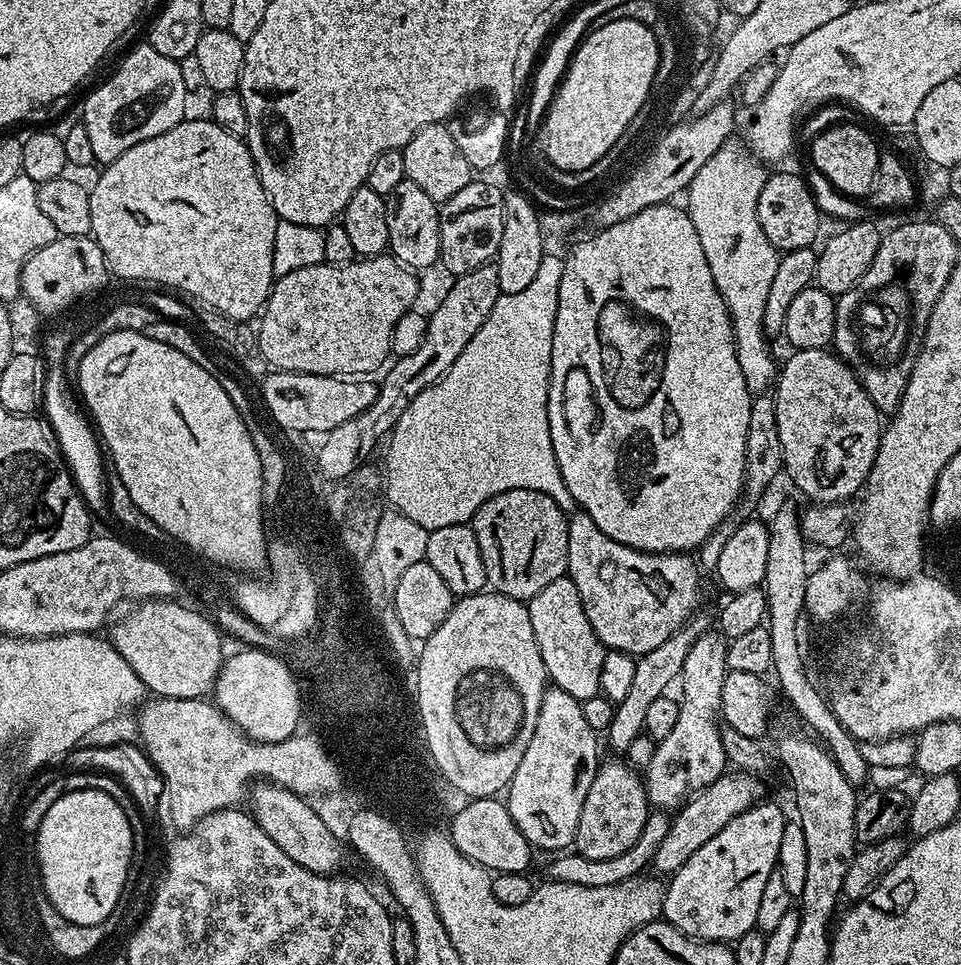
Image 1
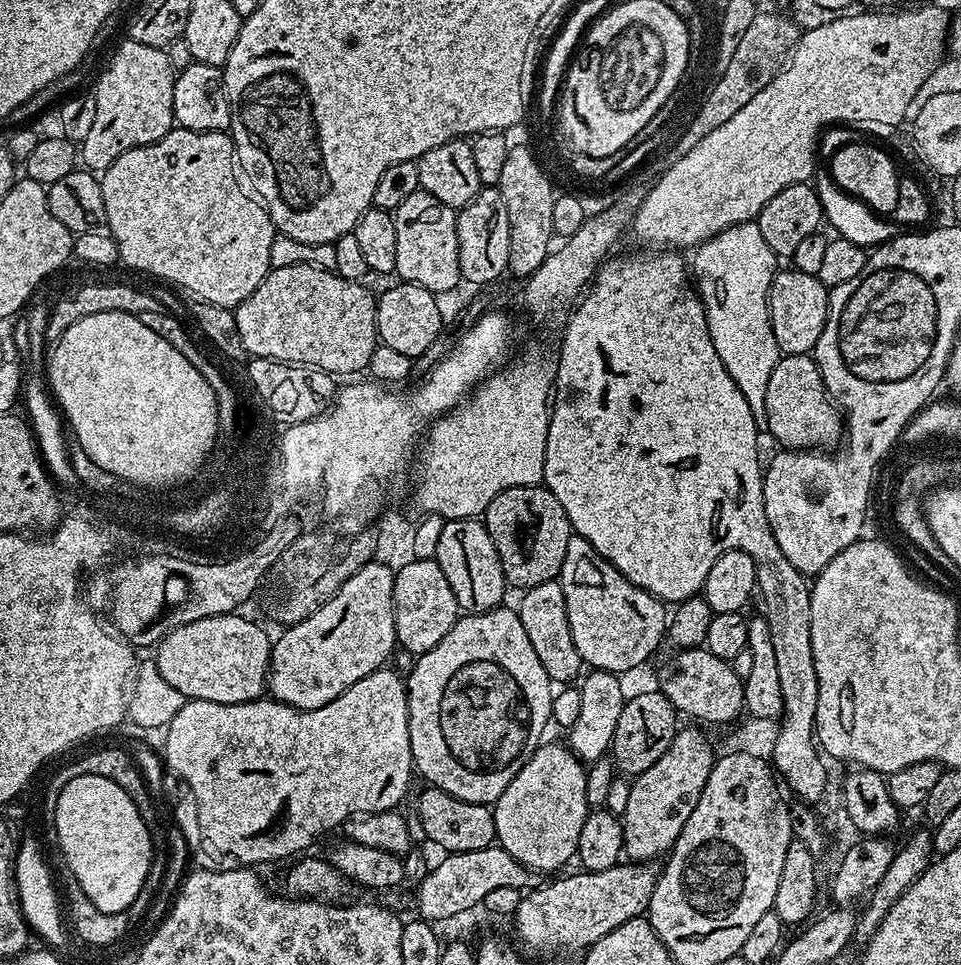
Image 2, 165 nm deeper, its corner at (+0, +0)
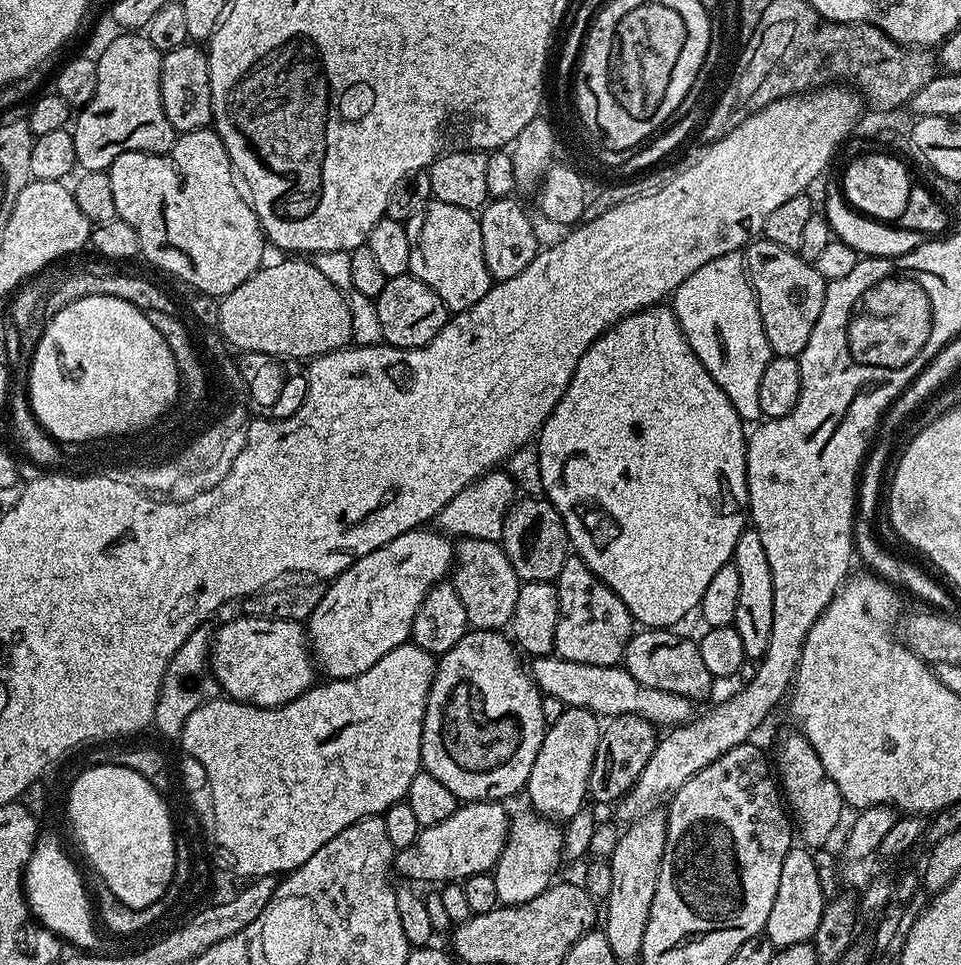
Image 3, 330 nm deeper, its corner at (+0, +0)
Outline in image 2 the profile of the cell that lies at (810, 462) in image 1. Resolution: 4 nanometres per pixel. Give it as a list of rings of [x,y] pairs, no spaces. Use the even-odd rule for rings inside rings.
[[[781,355],[766,386],[766,422],[767,435],[772,435],[784,450],[832,450],[841,443],[845,421],[828,397],[822,374],[811,355]]]

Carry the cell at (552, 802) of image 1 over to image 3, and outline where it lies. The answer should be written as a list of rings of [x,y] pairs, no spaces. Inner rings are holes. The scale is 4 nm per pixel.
[[[532,810],[521,816],[513,815],[508,826],[508,841],[498,858],[494,869],[494,886],[498,886],[500,904],[521,904],[530,902],[530,898],[538,898],[557,879],[556,871],[564,860],[564,833],[559,823],[545,819]]]

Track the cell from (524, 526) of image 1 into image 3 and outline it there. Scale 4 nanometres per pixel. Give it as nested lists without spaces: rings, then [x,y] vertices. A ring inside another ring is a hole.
[[[520,498],[512,503],[505,516],[499,543],[506,558],[510,558],[510,566],[514,566],[514,574],[522,582],[554,582],[570,554],[566,526],[556,507],[546,498]]]

